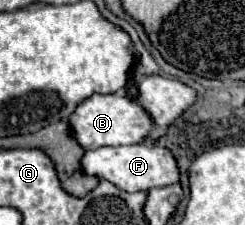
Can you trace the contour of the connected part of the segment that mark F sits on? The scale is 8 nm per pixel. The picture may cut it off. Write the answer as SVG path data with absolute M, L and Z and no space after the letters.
M131 144L131 146L113 146L113 148L95 148L87 150L83 160L83 172L95 174L99 178L105 178L113 184L117 184L121 190L127 192L139 192L139 190L151 190L157 186L167 186L179 180L181 172L177 166L175 156L171 150L163 146L151 146L151 144Z

